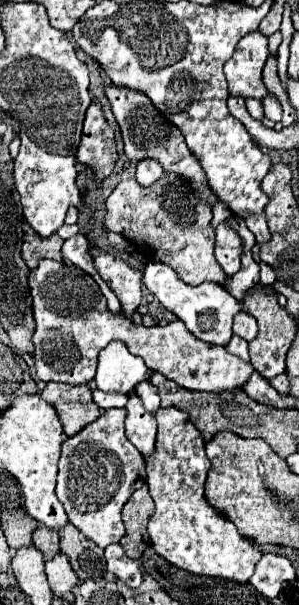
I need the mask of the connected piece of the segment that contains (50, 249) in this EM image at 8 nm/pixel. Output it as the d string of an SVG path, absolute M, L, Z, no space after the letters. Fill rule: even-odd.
M28 223L24 227L24 245L22 245L22 257L26 261L26 265L30 269L34 269L38 265L40 259L56 259L60 261L60 247L62 247L62 239L58 233L50 235L50 237L40 237Z

